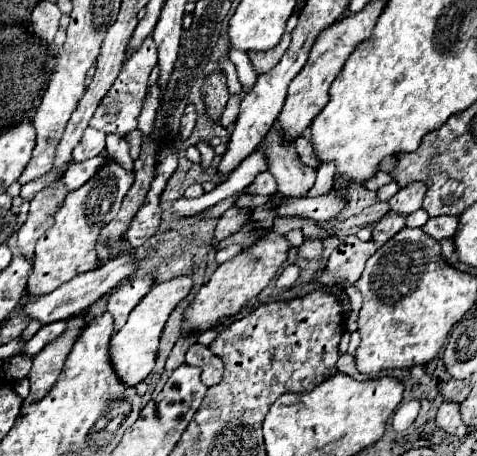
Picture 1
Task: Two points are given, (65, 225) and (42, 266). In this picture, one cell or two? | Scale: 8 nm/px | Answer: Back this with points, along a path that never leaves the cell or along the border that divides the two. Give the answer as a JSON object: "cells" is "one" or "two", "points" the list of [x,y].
{"cells":"one","points":[[48,266]]}

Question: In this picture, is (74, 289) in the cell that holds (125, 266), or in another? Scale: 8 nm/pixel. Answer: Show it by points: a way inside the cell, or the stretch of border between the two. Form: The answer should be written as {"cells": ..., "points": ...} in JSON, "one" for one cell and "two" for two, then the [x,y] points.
{"cells":"one","points":[[98,289]]}

